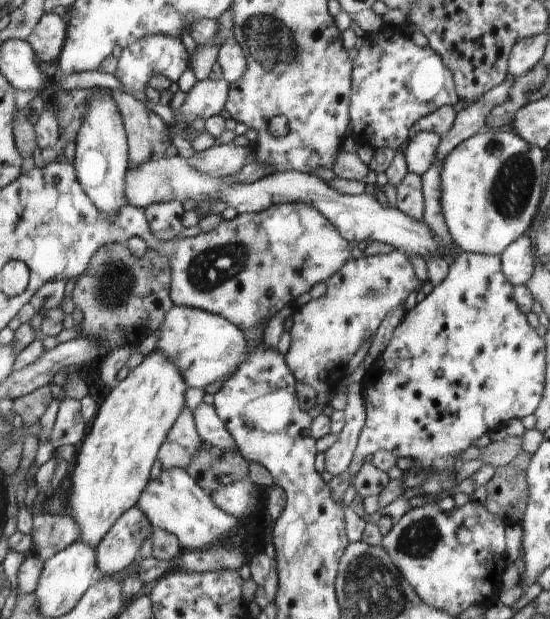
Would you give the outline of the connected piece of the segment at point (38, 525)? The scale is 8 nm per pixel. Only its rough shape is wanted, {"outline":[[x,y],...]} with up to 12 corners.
{"outline":[[34,512],[32,554],[42,562],[79,539],[68,513]]}

